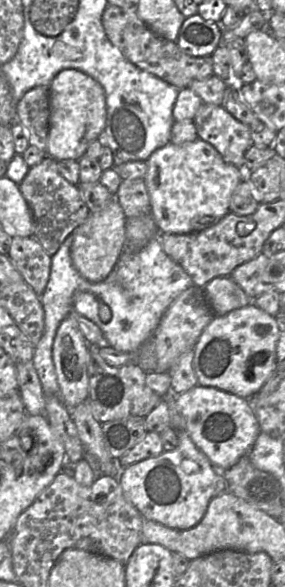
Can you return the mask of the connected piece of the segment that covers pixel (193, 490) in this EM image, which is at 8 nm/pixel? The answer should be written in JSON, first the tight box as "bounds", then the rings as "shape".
{"bounds":[119,392,216,530],"shape":[[[168,392],[162,399],[167,402],[170,425],[179,439],[177,448],[122,469],[119,484],[144,519],[172,529],[188,530],[203,519],[211,499],[215,496],[216,474],[209,459],[187,433],[185,420],[176,405],[175,395]]]}

